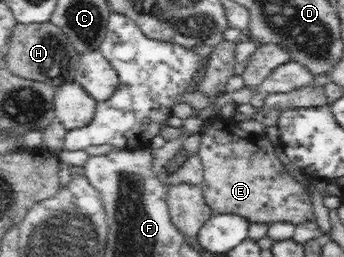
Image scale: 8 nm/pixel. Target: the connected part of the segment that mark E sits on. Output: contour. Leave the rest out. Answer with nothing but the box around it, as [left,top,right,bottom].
[198,121,316,225]

